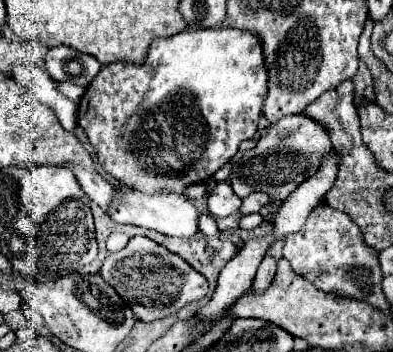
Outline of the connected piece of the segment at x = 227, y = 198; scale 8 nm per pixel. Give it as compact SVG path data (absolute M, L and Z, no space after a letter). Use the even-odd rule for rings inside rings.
M227 181L217 183L215 191L209 197L209 213L215 217L227 217L239 211L239 207L241 207L241 199L235 197L231 185Z

